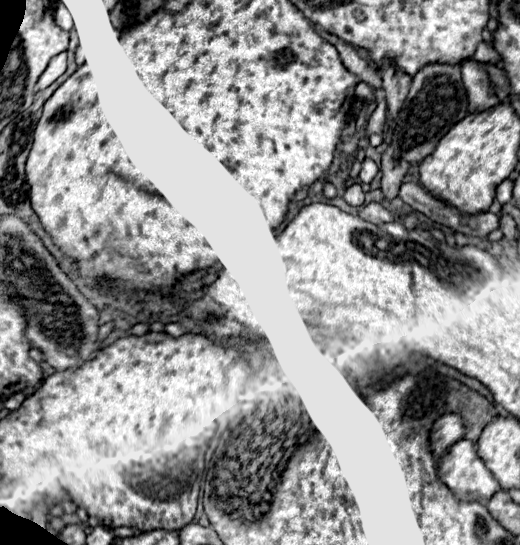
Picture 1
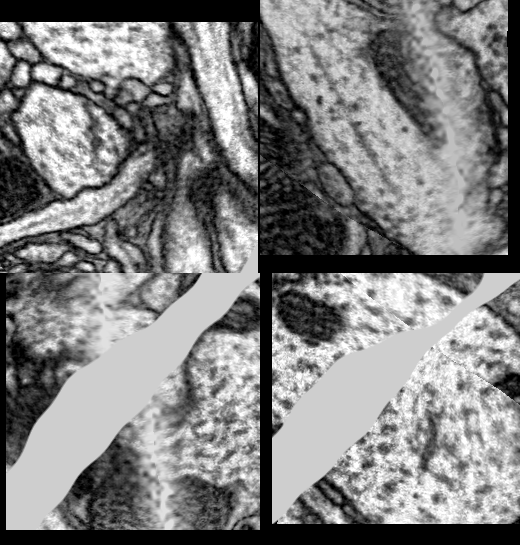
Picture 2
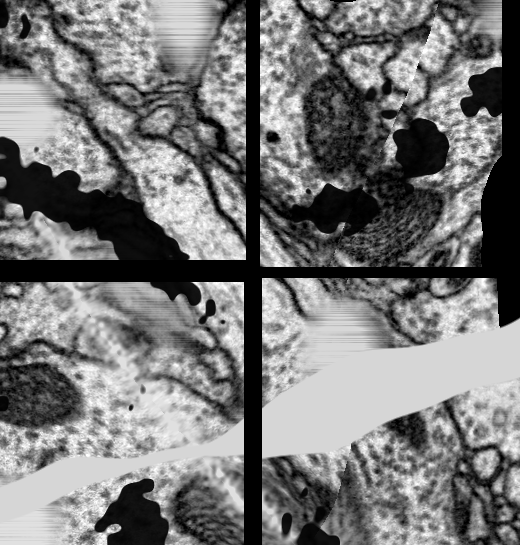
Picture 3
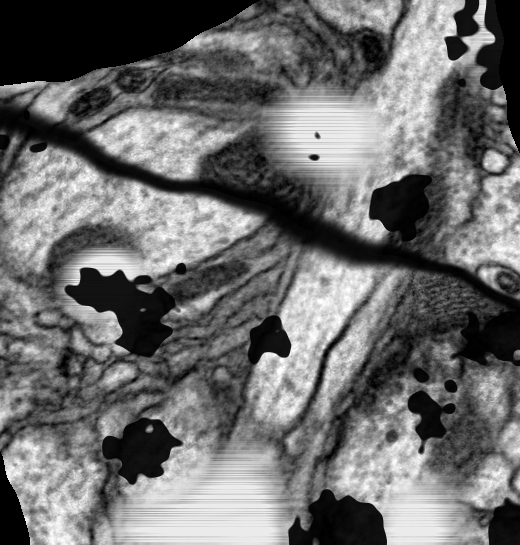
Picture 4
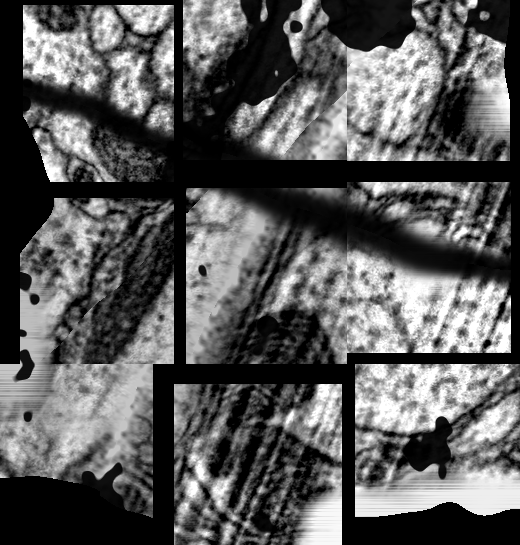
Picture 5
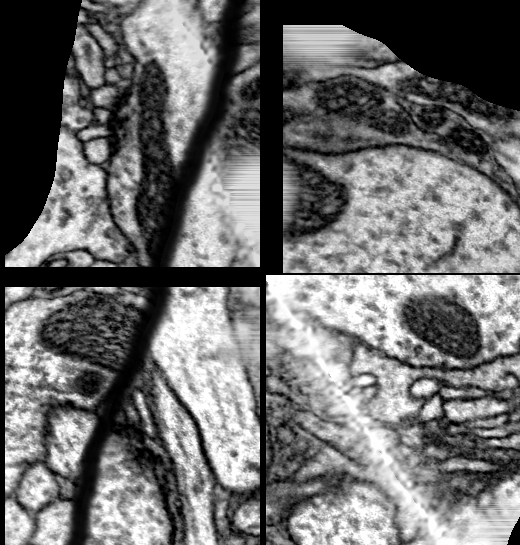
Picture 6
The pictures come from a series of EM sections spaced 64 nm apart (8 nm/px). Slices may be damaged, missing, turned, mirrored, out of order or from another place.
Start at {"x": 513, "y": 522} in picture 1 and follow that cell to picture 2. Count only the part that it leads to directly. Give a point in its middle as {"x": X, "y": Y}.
{"x": 159, "y": 295}

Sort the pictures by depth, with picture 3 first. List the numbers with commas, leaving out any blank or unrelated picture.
3, 4, 6, 5, 2, 1

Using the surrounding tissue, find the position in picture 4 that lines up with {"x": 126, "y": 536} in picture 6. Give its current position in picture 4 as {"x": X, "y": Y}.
{"x": 372, "y": 487}

